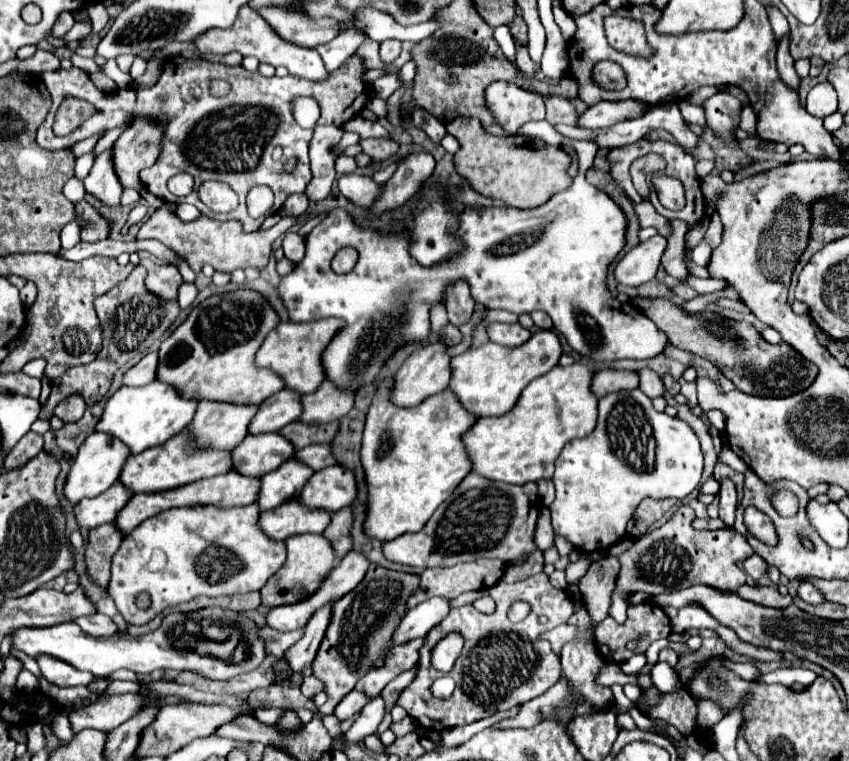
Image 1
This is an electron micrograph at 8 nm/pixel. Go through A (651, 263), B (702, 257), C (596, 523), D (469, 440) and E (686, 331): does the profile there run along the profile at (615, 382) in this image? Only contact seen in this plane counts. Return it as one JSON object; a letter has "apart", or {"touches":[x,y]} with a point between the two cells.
{"A":"apart","B":"apart","C":{"touches":[618,390]},"D":{"touches":[590,387]},"E":"apart"}

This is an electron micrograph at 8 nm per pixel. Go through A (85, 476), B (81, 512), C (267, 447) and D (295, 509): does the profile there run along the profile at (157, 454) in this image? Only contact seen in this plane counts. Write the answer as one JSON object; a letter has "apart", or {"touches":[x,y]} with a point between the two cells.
{"A":{"touches":[121,467]},"B":{"touches":[125,487]},"C":{"touches":[230,459]},"D":"apart"}

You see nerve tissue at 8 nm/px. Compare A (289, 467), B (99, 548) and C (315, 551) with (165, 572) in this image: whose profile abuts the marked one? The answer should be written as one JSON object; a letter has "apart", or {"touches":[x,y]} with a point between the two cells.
{"A":{"touches":[258,508]},"B":{"touches":[111,562]},"C":{"touches":[279,567]}}

